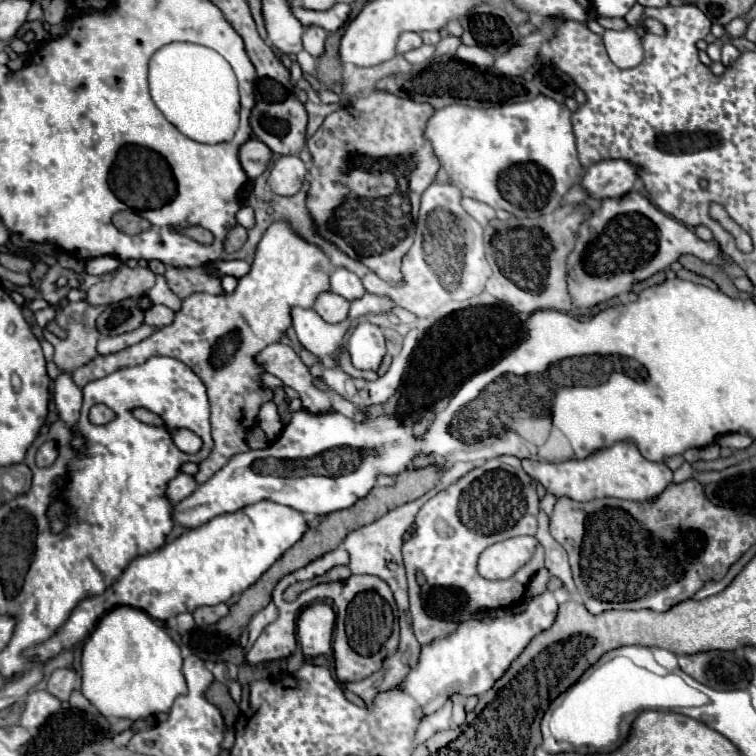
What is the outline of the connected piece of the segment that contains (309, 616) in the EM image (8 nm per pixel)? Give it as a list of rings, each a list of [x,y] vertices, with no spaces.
[[[313,604],[305,608],[297,618],[297,636],[301,642],[301,650],[305,658],[329,656],[333,654],[331,638],[335,612],[327,604]]]

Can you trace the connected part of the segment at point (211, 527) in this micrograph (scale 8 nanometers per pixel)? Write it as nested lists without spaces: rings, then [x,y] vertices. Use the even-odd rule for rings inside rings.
[[[257,502],[233,514],[221,514],[203,526],[191,528],[155,552],[133,558],[121,576],[103,594],[83,598],[67,622],[45,642],[23,652],[33,664],[47,664],[61,652],[83,642],[97,620],[115,606],[133,606],[147,612],[155,620],[169,620],[181,612],[193,612],[201,606],[227,602],[233,594],[241,594],[307,530],[301,512],[275,502]]]

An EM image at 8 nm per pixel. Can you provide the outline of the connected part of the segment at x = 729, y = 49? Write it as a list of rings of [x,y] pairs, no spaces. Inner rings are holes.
[[[725,44],[723,46],[723,50],[721,50],[721,62],[725,64],[725,66],[729,66],[731,62],[735,62],[739,58],[739,50],[733,46],[733,44]]]

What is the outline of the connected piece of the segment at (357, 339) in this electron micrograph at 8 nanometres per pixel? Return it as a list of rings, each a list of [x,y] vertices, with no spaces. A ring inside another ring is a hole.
[[[361,322],[349,336],[347,352],[357,370],[377,370],[385,356],[385,338],[379,326]]]

